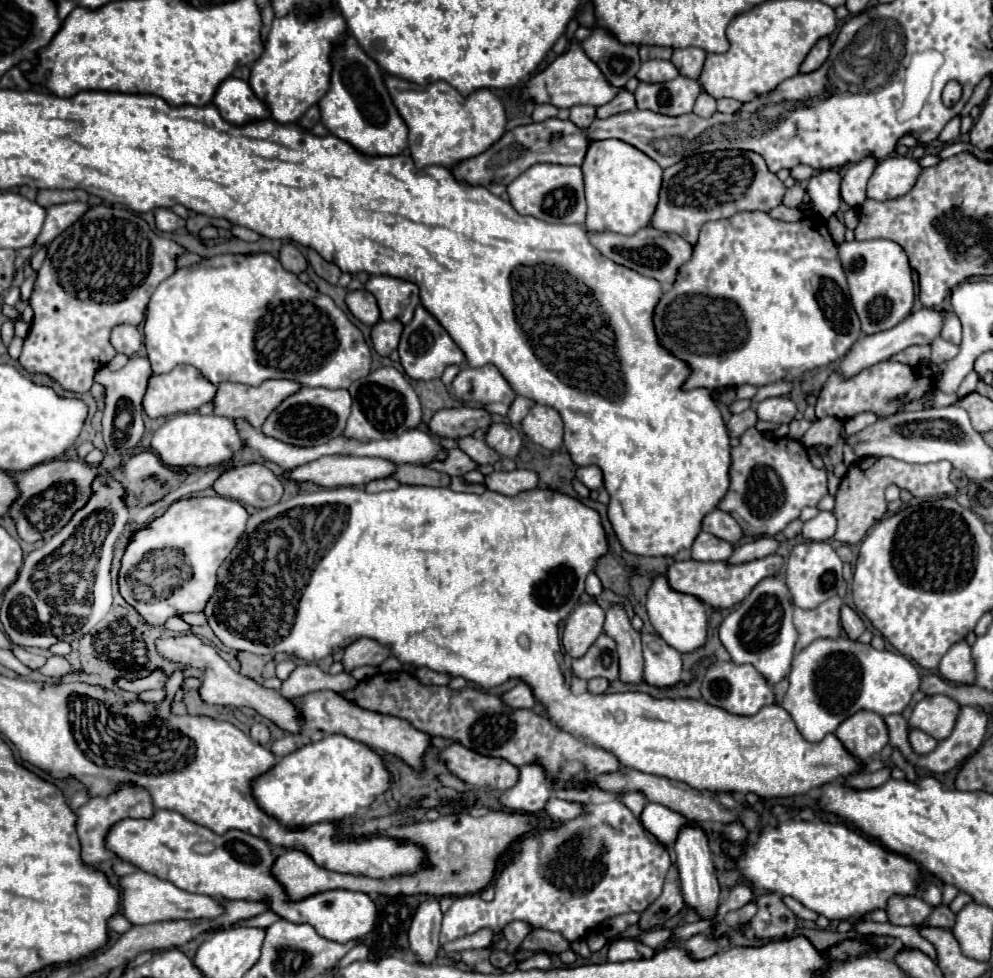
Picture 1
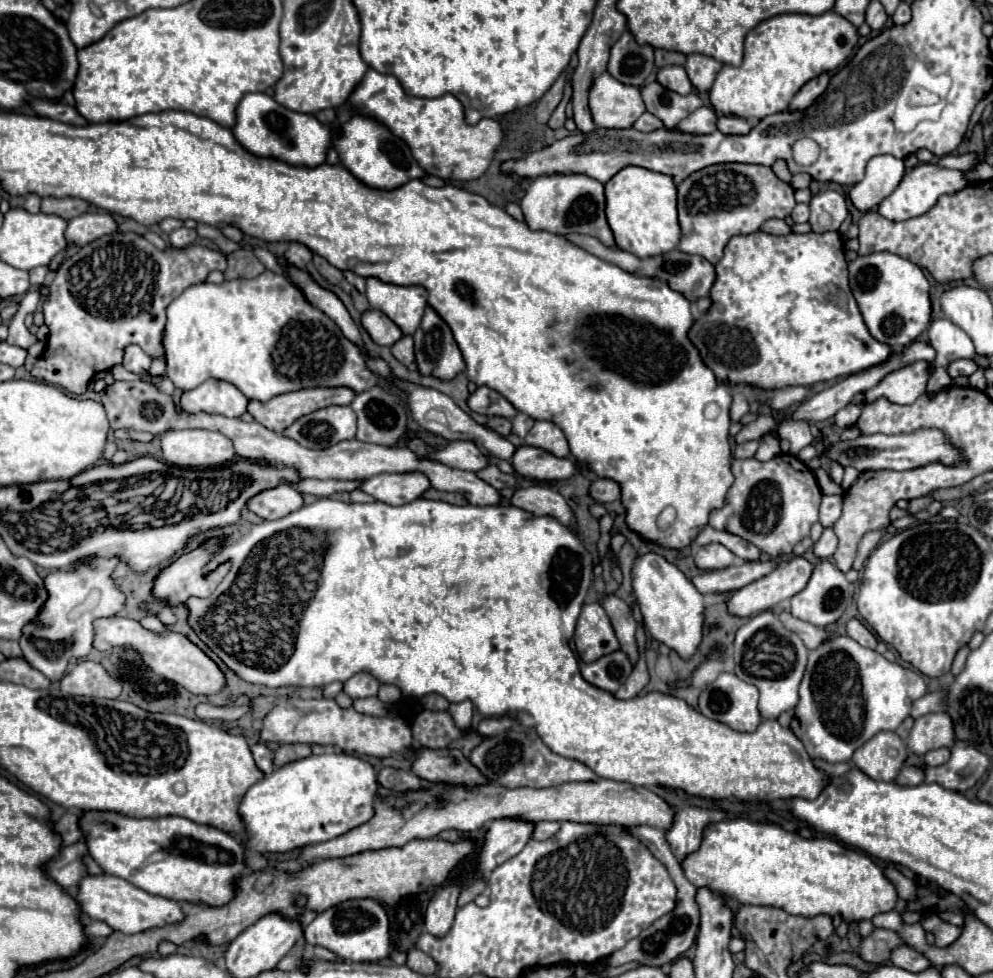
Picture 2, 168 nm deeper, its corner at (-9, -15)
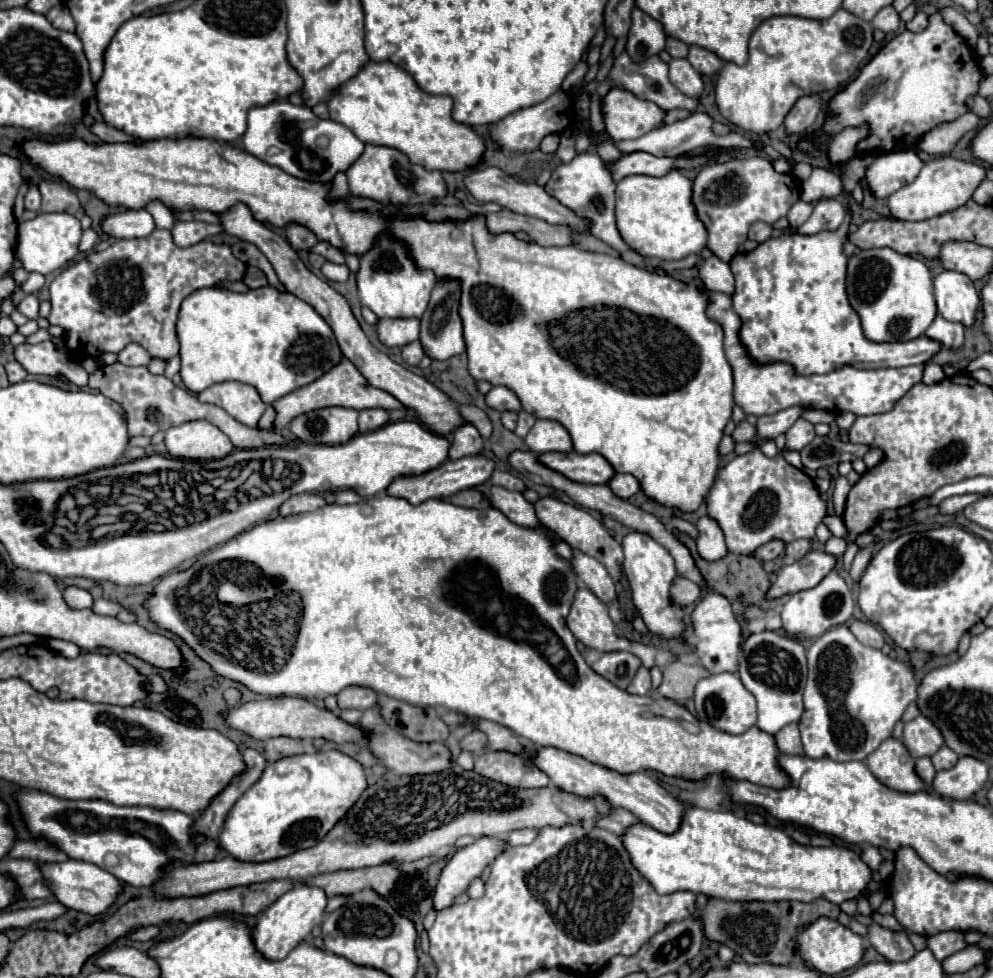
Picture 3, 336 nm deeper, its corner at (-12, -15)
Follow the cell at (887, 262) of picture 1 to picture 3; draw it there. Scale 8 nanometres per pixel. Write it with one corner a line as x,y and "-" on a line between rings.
888,247
860,251
858,255
850,257
846,291
850,305
860,315
864,335
870,341
882,343
916,339
938,315
928,267
920,259
900,255

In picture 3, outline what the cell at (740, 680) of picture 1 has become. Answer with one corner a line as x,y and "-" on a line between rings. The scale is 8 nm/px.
716,673
702,679
694,691
696,713
702,721
722,729
726,733
744,733
756,725
756,697
742,685
736,673

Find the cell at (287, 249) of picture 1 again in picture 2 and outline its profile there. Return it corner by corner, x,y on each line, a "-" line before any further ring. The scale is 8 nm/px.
289,243
289,249
285,251
285,259
289,261
289,265
305,269
305,265
311,261
311,251
303,245
303,243

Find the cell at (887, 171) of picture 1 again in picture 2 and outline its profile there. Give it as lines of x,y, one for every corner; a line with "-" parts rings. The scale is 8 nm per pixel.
919,163
915,165
911,171
905,173
903,181
899,183
899,187
881,201
879,205
879,213
891,221
905,221
905,219
913,219
919,217
923,213
927,213
941,195
953,195
959,193
961,189
965,189
969,185
969,181
965,179
963,171
957,169
945,169
939,167
937,163

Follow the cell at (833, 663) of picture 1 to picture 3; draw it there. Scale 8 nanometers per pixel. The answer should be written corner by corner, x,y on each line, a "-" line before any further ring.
846,625
832,627
820,635
808,649
808,683
804,691
804,715
798,721
806,755
822,759
828,755
836,761
864,761
878,745
892,735
906,707
916,701
918,681
910,665
890,659
880,649
862,645

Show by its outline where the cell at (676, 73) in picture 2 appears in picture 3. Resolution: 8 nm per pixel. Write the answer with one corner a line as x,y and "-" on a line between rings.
672,59
668,67
670,67
670,73
668,73
670,83
674,87
678,87
688,97
694,97
694,99
700,97
704,83
702,83
702,77
692,69
688,59

